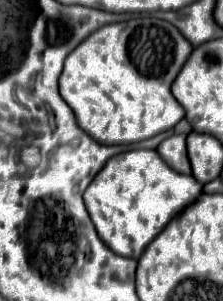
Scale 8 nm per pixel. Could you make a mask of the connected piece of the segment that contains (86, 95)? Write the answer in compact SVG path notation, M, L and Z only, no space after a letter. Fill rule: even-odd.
M135 18L107 24L87 36L65 58L59 92L73 108L79 126L93 140L133 144L173 128L185 116L171 94L171 84L191 52L191 42L165 20Z

